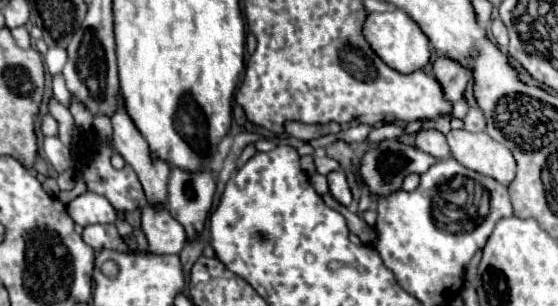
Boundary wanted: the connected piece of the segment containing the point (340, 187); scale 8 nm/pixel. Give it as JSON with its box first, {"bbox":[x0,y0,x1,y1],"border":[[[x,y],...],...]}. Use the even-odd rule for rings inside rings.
{"bbox":[328,170,352,206],"border":[[[342,170],[328,174],[328,186],[330,186],[330,194],[332,194],[340,204],[350,206],[352,194],[350,194],[350,188],[348,188],[348,182],[346,182],[346,174],[344,174]]]}

